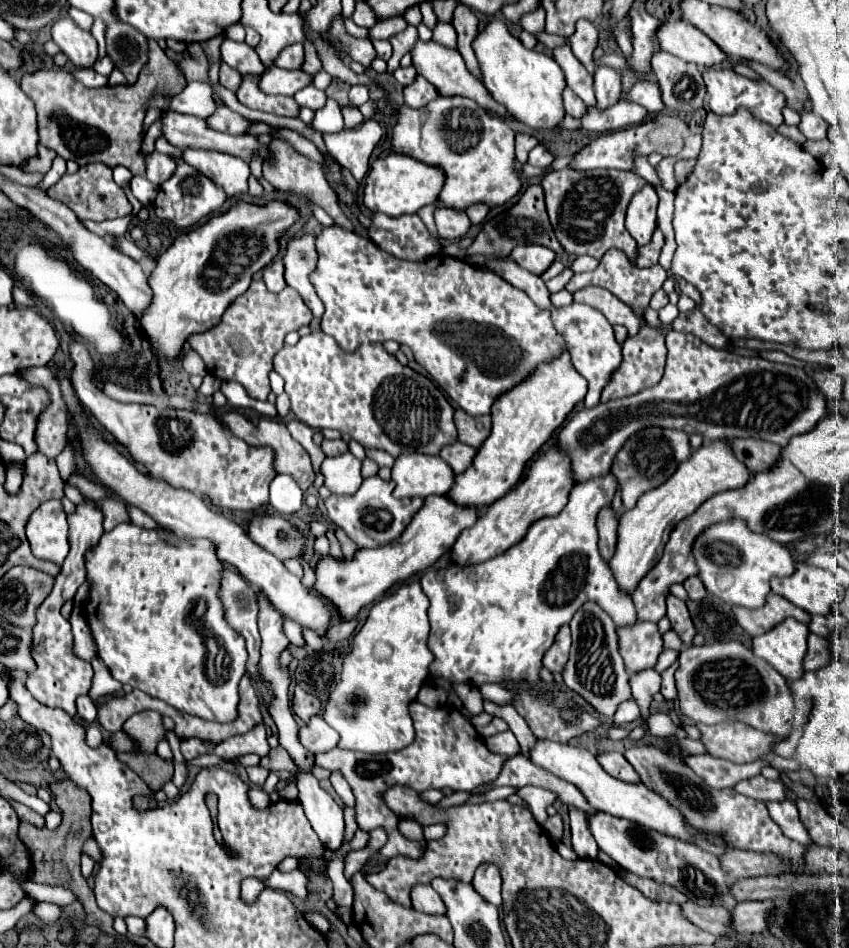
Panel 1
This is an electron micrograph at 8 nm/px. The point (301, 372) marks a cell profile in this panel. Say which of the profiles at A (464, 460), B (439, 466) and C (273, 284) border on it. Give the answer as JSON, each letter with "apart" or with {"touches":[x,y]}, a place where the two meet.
{"A":{"touches":[446,445]},"B":{"touches":[417,452]},"C":"apart"}

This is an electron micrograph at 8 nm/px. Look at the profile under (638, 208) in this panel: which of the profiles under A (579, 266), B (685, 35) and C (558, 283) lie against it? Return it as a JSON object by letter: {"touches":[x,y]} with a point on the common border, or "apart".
{"A":"apart","B":"apart","C":"apart"}

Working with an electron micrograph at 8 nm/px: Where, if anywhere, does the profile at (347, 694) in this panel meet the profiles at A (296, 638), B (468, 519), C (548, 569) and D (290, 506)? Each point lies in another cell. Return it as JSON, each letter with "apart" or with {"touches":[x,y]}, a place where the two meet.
{"A":"apart","B":{"touches":[381,596]},"C":{"touches":[429,627]},"D":"apart"}

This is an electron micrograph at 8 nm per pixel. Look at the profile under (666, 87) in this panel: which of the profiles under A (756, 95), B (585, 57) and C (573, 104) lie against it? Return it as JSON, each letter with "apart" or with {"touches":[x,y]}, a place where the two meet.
{"A":{"touches":[704,83]},"B":"apart","C":"apart"}

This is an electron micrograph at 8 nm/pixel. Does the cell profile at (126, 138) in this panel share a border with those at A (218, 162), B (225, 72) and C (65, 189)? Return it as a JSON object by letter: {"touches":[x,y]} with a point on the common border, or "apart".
{"A":"apart","B":"apart","C":{"touches":[98,162]}}

